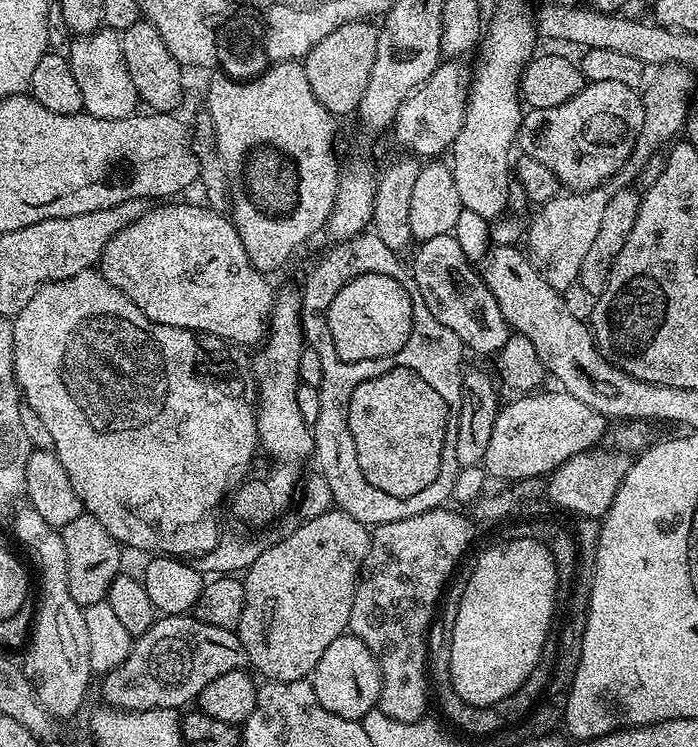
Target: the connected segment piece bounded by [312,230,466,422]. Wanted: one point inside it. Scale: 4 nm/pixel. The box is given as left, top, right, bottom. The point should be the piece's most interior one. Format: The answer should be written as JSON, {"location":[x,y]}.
{"location":[436,353]}

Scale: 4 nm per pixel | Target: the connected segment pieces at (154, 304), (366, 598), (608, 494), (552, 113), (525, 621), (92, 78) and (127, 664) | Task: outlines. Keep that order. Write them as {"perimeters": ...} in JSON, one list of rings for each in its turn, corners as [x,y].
{"perimeters":[[[[180,202],[157,203],[142,218],[118,230],[100,255],[99,272],[156,324],[209,332],[241,346],[259,345],[267,337],[272,319],[274,288],[268,285],[269,277],[252,265],[238,230],[225,213],[215,212],[203,203],[176,203]]],[[[448,507],[431,508],[398,522],[375,525],[368,537],[366,558],[360,563],[354,606],[350,606],[348,632],[366,642],[370,654],[374,654],[382,678],[379,711],[398,722],[425,719],[427,712],[424,711],[430,701],[430,681],[426,671],[428,628],[437,613],[446,585],[457,571],[456,563],[463,558],[472,540],[473,521],[455,512],[460,511],[455,507]]],[[[589,450],[570,458],[547,477],[546,496],[564,512],[576,512],[577,517],[602,518],[610,510],[618,494],[618,486],[628,472],[629,461],[615,450]]],[[[594,82],[593,84],[585,83],[584,89],[574,98],[570,98],[566,102],[562,102],[558,106],[550,106],[549,108],[533,108],[523,113],[520,130],[518,133],[518,148],[521,153],[530,158],[538,158],[538,162],[542,162],[542,166],[546,166],[552,171],[553,176],[560,181],[565,189],[575,192],[589,191],[591,188],[598,187],[604,180],[610,179],[612,175],[619,169],[627,156],[634,148],[635,139],[638,138],[639,131],[643,124],[643,102],[641,93],[630,86],[622,86],[622,82]]],[[[520,536],[517,540],[504,540],[477,558],[472,573],[467,573],[464,582],[450,642],[449,673],[458,698],[470,706],[491,708],[502,702],[502,698],[514,694],[533,670],[541,667],[540,655],[544,652],[544,643],[552,628],[552,615],[556,612],[556,588],[558,573],[552,551],[539,538],[531,540],[528,536]]],[[[101,27],[86,36],[76,36],[68,44],[66,55],[78,81],[78,90],[82,90],[84,111],[94,118],[117,120],[133,115],[136,104],[141,103],[140,95],[134,90],[130,79],[130,70],[126,70],[126,58],[122,58],[120,33]]],[[[185,614],[185,615],[179,615],[179,616],[168,616],[168,615],[161,615],[158,619],[153,622],[153,624],[150,626],[150,630],[146,630],[146,634],[142,634],[141,636],[135,637],[132,641],[132,649],[130,650],[130,654],[128,657],[124,659],[122,663],[118,665],[117,668],[109,668],[107,672],[103,673],[102,679],[104,680],[100,684],[100,692],[102,695],[104,695],[104,700],[106,703],[109,704],[110,707],[112,708],[125,708],[126,711],[128,712],[148,712],[151,713],[153,710],[158,709],[158,708],[175,708],[177,710],[183,709],[185,706],[183,704],[188,704],[193,701],[195,701],[200,695],[202,694],[202,690],[206,690],[206,686],[210,686],[210,682],[214,682],[214,678],[222,678],[222,674],[230,674],[231,672],[239,672],[241,670],[247,669],[249,667],[248,663],[248,655],[246,654],[246,650],[242,646],[242,642],[240,641],[239,635],[237,635],[236,632],[231,632],[230,630],[222,630],[222,626],[210,626],[210,622],[202,622],[199,620],[195,614]]]]}

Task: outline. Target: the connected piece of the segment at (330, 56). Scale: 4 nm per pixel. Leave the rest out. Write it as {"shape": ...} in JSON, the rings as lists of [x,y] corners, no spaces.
{"shape":[[[362,20],[346,22],[346,26],[338,26],[338,30],[326,34],[326,38],[322,38],[322,42],[318,42],[318,46],[314,46],[302,61],[306,82],[310,84],[314,98],[318,98],[318,102],[322,102],[322,106],[326,106],[326,110],[336,118],[359,109],[366,82],[370,82],[370,70],[374,70],[374,54],[378,54],[378,48],[364,48],[364,34],[362,38],[360,30],[354,30],[358,34],[352,34],[354,26],[362,26]]]}

